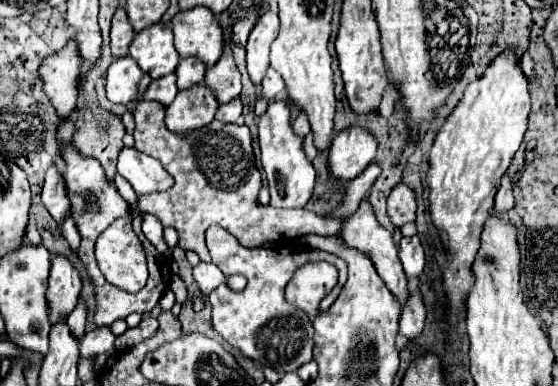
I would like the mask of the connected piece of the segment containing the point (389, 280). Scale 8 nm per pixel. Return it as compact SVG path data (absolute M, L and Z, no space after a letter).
M363 198L361 204L359 204L359 208L357 208L357 212L351 214L351 216L343 222L343 228L337 232L337 236L345 242L345 246L367 254L367 256L371 258L371 262L373 262L377 274L379 274L379 276L385 280L385 284L389 286L389 290L397 296L399 302L405 302L405 298L409 296L409 290L407 290L407 276L405 276L405 272L403 272L403 268L401 268L401 262L399 262L399 258L397 258L397 246L393 244L391 232L387 232L387 230L377 222L375 212L373 212L373 208L371 208L371 204L369 204L367 198Z

